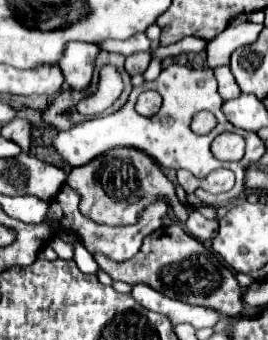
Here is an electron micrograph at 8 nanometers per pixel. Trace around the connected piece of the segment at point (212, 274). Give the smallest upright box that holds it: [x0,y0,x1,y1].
[94,225,244,317]

